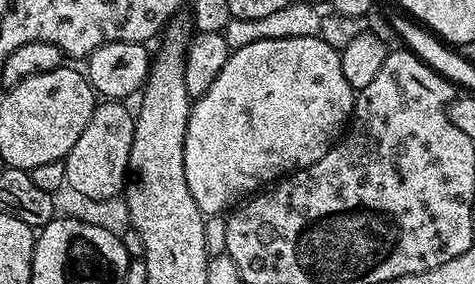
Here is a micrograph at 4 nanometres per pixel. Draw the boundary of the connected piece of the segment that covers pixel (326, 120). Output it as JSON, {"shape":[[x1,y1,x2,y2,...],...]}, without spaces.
{"shape":[[318,36,287,38,286,40,258,40,254,44,246,44,246,48,231,51,226,64,218,72,214,84,210,84,210,88,201,98,193,101,192,111,188,117,184,155,186,156,186,184,190,184,190,196,194,196,194,204,198,204,198,208,206,216,223,215,229,208,235,207,241,200,255,195,261,188,275,183,295,170,305,170,310,164,322,160,322,156,326,156,326,152,331,150,337,139,345,133,346,123,352,116,353,105,354,91,350,84,346,84,346,76,342,72,340,51,334,49,330,44,326,44]]}

